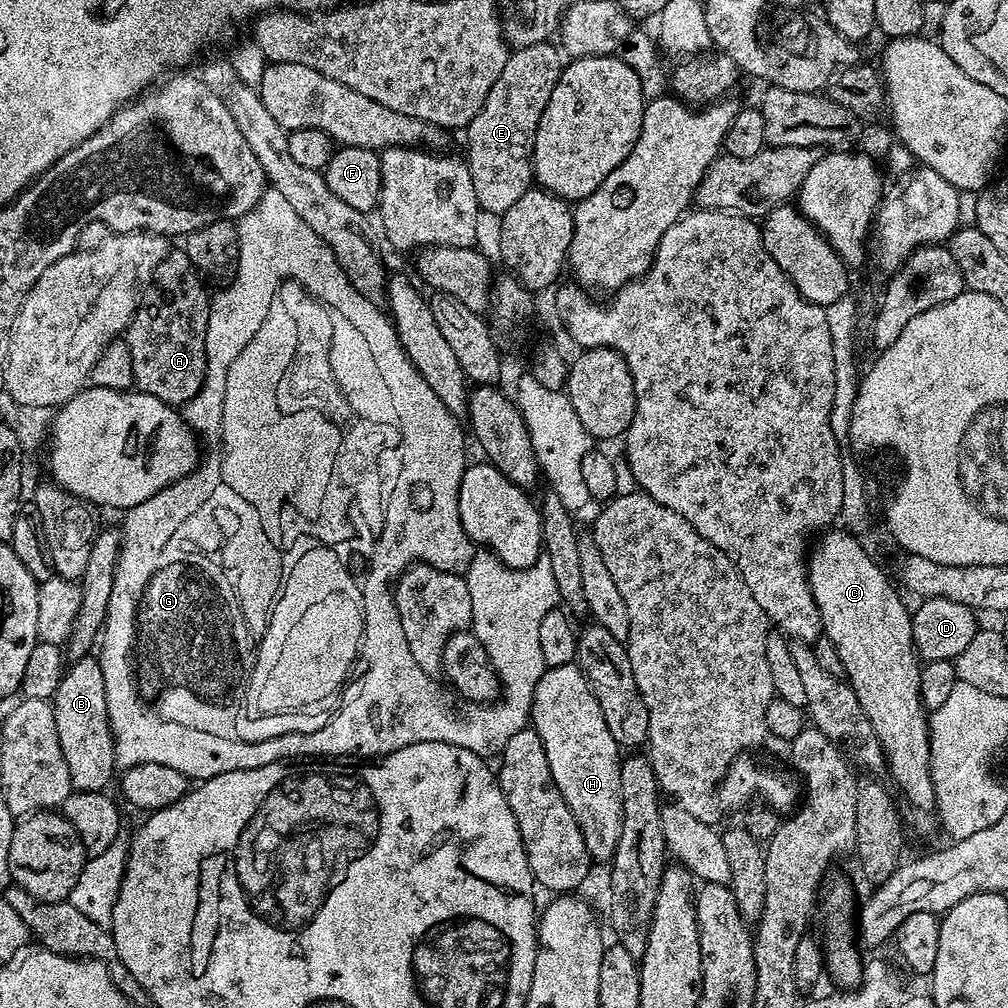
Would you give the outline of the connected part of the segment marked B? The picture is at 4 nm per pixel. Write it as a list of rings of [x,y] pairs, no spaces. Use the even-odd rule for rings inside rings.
[[[89,654],[80,660],[72,660],[65,667],[62,682],[50,703],[58,726],[58,746],[62,746],[62,758],[66,758],[73,789],[77,792],[105,791],[111,780],[113,783],[118,765],[112,727],[106,714],[106,682],[102,679],[99,659]]]

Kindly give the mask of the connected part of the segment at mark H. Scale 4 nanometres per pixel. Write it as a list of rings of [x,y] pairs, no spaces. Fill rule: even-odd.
[[[562,664],[541,671],[532,699],[530,724],[536,729],[538,738],[542,738],[550,774],[566,806],[570,806],[578,830],[582,830],[582,842],[586,842],[589,857],[593,861],[611,861],[622,834],[622,748],[610,734],[599,702],[579,666]]]

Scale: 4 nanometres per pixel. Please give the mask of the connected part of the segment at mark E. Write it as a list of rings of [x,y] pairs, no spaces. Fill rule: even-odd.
[[[552,42],[515,49],[509,55],[506,66],[502,66],[498,82],[490,86],[490,94],[486,94],[482,110],[478,110],[478,114],[466,126],[468,132],[466,163],[470,170],[470,178],[474,182],[474,194],[485,213],[493,212],[493,217],[496,218],[503,216],[506,210],[510,210],[510,206],[514,206],[514,202],[518,202],[518,198],[522,198],[522,194],[526,194],[528,188],[533,187],[531,155],[538,122],[542,118],[542,110],[546,110],[546,102],[550,102],[550,94],[554,94],[554,86],[562,74],[565,63],[561,49]]]

